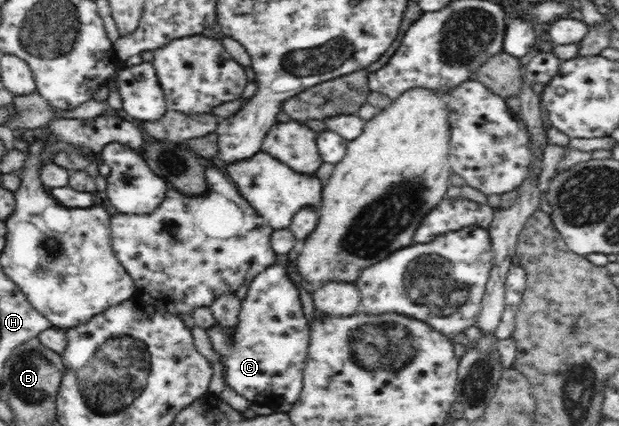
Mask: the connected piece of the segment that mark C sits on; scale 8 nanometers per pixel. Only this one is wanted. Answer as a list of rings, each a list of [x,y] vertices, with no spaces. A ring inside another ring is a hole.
[[[278,263],[269,266],[246,287],[247,294],[241,301],[241,310],[233,334],[225,334],[218,324],[213,324],[206,330],[213,348],[222,357],[221,363],[225,364],[223,366],[225,383],[251,403],[293,404],[302,391],[302,370],[309,356],[310,322],[303,315],[298,288],[289,277],[285,267]]]

